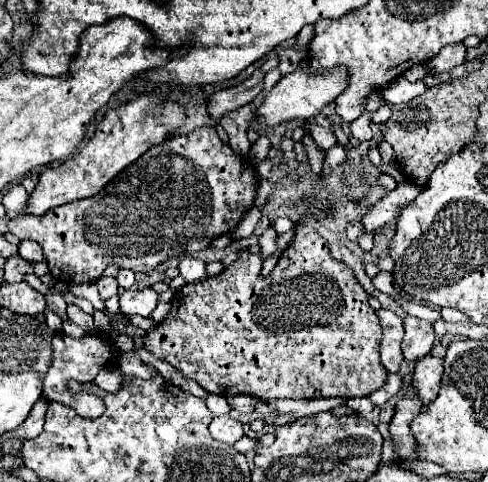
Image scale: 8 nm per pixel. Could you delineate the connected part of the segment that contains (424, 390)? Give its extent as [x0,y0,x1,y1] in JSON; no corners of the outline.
[412,356,442,406]

